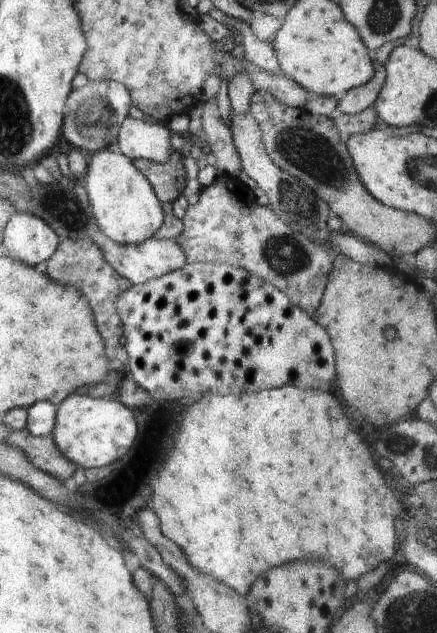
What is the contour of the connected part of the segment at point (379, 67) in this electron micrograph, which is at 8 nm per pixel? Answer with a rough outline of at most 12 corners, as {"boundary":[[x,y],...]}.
{"boundary":[[372,58],[374,76],[345,92],[336,114],[356,114],[375,104],[387,74]]}

